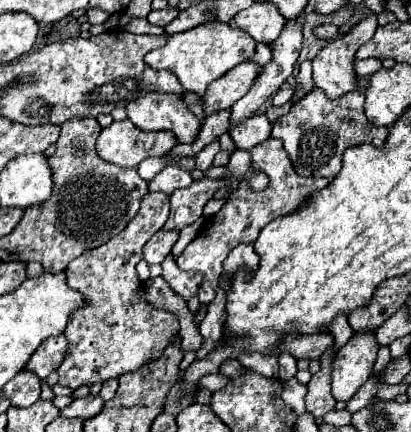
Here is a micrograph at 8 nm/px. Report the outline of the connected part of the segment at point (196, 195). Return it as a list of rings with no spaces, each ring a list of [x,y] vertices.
[[[202,178],[188,188],[176,190],[170,196],[170,216],[162,230],[182,230],[184,226],[190,226],[220,186],[224,186],[220,180]]]

